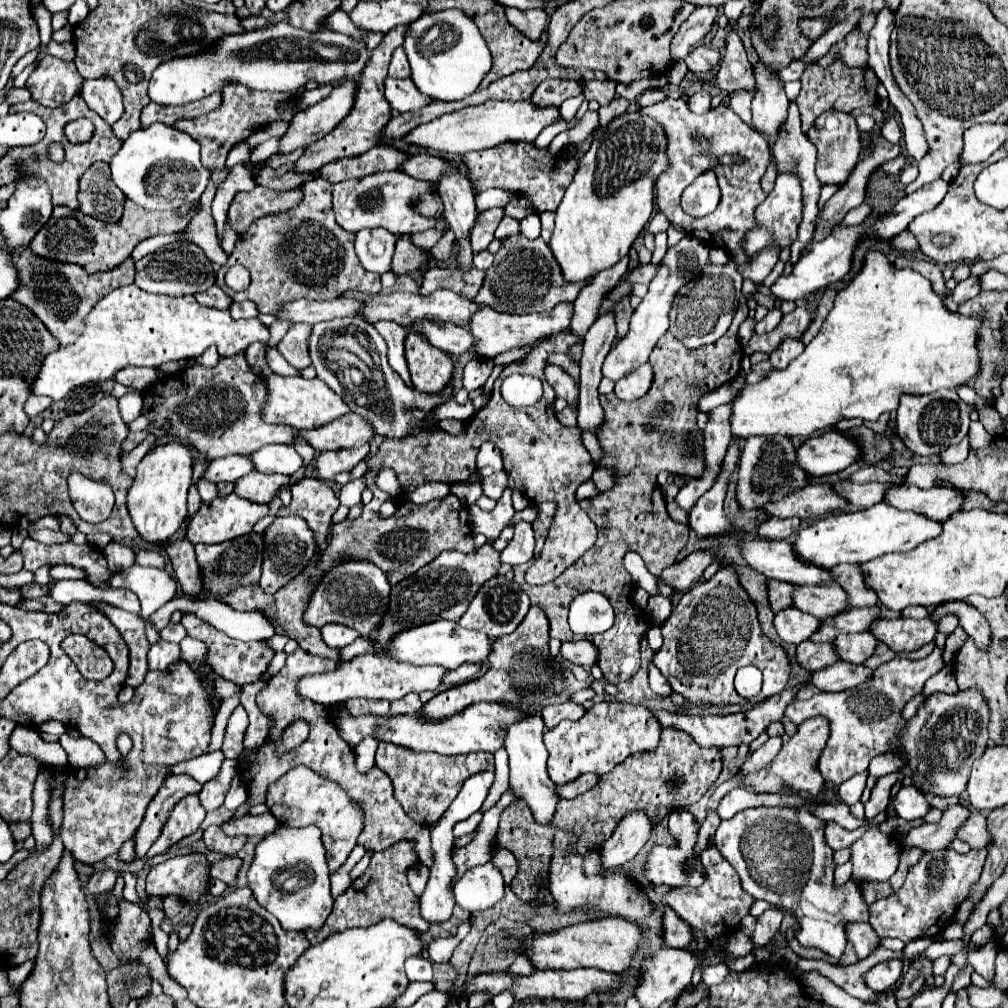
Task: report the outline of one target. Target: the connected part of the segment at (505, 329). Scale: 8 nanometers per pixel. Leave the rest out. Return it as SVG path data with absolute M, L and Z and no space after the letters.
M561 302L551 312L535 312L535 314L521 314L521 316L497 312L497 310L485 306L483 310L479 310L471 318L471 324L469 324L469 330L475 336L473 350L479 356L495 358L501 352L509 352L509 350L523 348L523 346L533 346L533 344L547 340L559 332L567 332L571 328L571 318L573 318L573 304L571 302Z

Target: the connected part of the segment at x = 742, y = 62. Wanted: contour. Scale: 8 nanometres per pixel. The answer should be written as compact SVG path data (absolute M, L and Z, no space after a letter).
M733 28L725 38L725 52L721 60L721 68L717 72L717 80L713 82L723 92L733 92L737 88L753 88L755 76L753 66L747 60L741 36L737 28Z

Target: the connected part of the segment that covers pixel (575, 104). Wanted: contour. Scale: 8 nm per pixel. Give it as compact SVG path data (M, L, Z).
M584 94L565 100L560 106L561 116L565 120L571 120L585 100Z

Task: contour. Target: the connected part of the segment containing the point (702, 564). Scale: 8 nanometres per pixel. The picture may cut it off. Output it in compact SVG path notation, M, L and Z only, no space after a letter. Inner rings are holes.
M703 550L689 554L685 560L675 562L673 566L661 572L661 578L675 590L689 590L703 574L703 570L711 564L711 556L703 554Z

